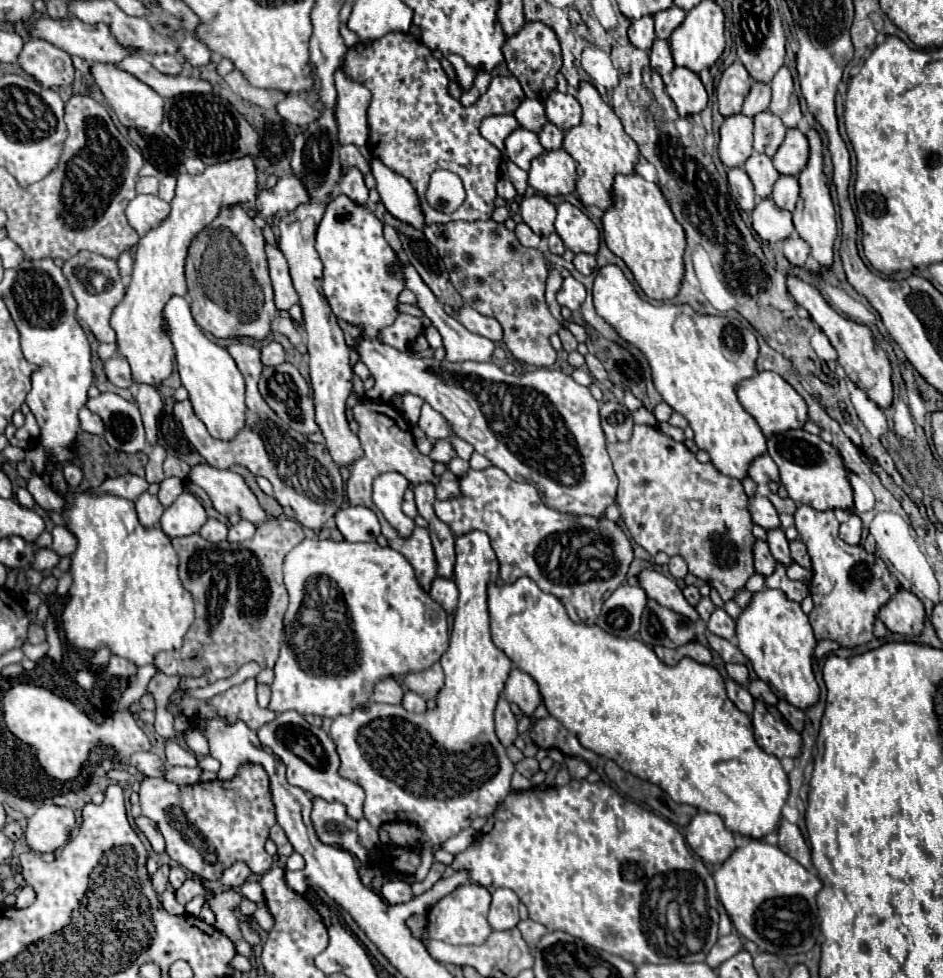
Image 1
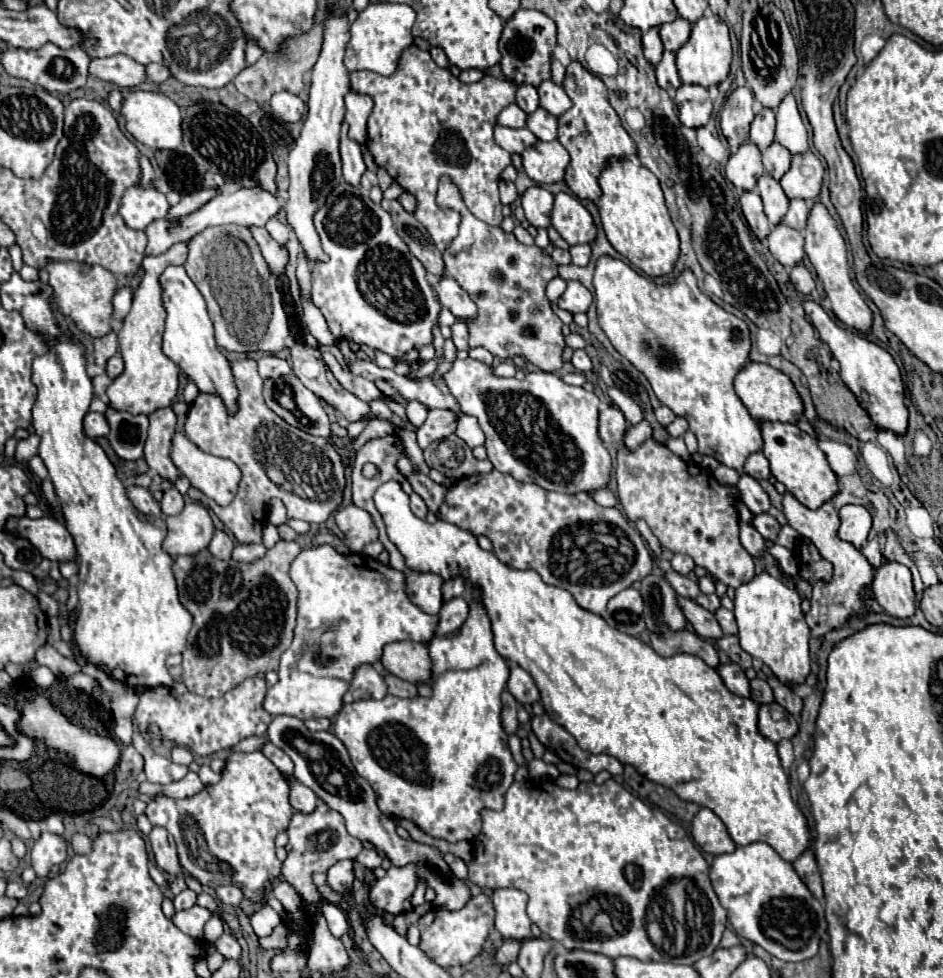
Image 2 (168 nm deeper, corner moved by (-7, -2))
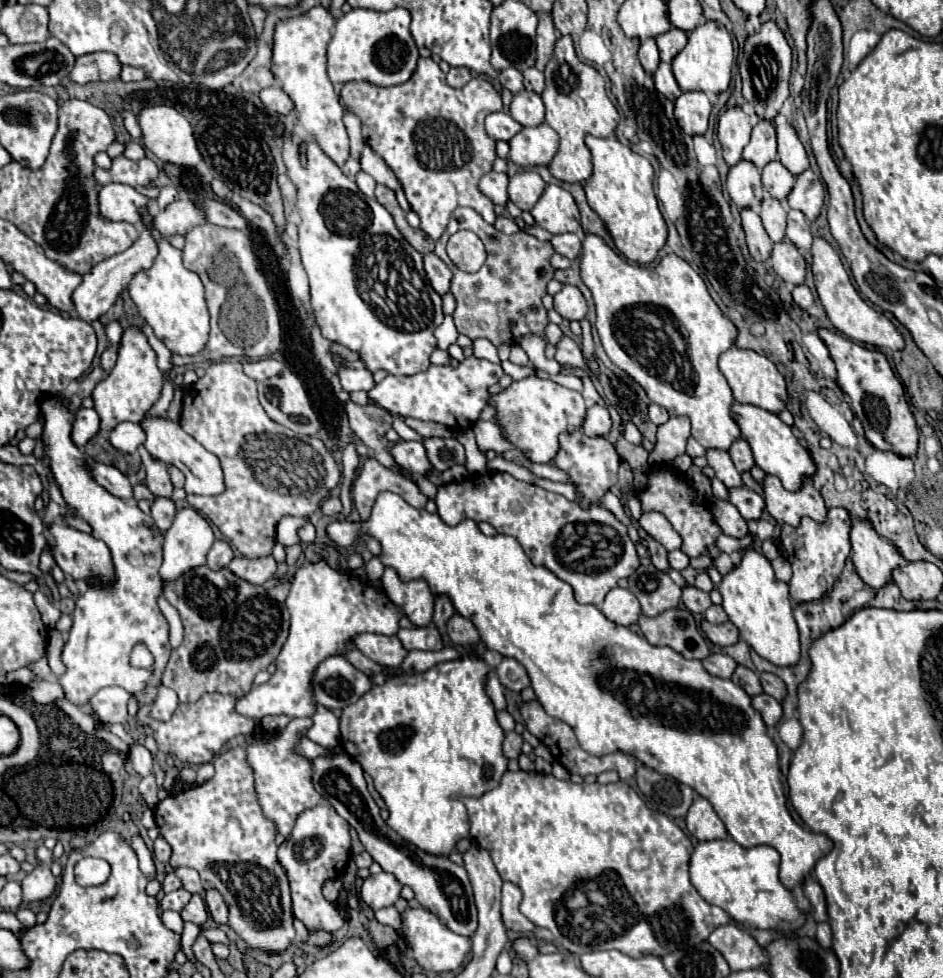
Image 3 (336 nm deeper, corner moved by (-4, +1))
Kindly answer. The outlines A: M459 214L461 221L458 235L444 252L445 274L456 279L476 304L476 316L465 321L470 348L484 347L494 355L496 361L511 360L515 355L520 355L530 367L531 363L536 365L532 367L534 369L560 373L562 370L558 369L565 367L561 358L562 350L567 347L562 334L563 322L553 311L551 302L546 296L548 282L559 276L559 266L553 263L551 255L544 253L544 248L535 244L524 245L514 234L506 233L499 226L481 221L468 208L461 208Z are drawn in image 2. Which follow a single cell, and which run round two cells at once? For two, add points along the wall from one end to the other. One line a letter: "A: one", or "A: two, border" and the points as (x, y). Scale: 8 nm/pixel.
A: one

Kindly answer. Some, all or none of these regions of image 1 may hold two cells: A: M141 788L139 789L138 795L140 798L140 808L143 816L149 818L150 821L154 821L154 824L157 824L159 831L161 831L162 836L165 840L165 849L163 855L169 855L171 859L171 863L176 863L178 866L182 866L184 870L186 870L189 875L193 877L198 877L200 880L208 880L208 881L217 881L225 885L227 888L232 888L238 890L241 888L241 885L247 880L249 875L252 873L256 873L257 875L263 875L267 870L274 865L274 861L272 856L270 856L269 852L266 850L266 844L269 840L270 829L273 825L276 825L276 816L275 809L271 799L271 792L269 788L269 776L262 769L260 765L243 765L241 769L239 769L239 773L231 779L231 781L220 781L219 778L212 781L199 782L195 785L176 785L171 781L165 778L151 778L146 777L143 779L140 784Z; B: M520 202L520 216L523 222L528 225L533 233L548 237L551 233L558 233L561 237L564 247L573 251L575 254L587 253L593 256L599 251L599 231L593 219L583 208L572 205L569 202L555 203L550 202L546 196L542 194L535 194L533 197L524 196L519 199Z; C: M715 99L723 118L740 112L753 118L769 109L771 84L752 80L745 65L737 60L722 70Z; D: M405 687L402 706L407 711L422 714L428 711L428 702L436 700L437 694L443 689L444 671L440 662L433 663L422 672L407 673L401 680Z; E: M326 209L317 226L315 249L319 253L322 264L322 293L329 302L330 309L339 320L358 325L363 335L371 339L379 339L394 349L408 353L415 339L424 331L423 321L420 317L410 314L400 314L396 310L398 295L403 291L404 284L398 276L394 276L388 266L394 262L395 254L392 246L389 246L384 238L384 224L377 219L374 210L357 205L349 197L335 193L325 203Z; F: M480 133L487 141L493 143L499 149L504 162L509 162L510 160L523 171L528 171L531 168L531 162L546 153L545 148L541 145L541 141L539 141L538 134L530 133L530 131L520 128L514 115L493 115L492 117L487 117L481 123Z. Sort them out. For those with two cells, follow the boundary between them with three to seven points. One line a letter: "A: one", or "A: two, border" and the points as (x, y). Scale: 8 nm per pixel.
A: two, border (252, 872), (241, 860), (236, 860), (222, 873), (220, 880)
B: two, border (557, 203), (554, 219), (555, 231)
C: two, border (752, 80), (751, 86), (741, 102), (742, 111)
D: two, border (405, 689), (409, 688), (416, 692), (427, 702)
E: two, border (399, 313), (390, 324), (377, 334), (378, 337)
F: two, border (519, 128), (504, 141), (504, 149), (509, 159)

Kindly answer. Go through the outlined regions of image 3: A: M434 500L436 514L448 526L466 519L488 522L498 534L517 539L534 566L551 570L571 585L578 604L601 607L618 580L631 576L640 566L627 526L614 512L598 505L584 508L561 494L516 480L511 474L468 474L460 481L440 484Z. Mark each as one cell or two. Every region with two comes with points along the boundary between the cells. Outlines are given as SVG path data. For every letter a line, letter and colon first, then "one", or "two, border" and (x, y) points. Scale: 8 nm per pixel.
A: one

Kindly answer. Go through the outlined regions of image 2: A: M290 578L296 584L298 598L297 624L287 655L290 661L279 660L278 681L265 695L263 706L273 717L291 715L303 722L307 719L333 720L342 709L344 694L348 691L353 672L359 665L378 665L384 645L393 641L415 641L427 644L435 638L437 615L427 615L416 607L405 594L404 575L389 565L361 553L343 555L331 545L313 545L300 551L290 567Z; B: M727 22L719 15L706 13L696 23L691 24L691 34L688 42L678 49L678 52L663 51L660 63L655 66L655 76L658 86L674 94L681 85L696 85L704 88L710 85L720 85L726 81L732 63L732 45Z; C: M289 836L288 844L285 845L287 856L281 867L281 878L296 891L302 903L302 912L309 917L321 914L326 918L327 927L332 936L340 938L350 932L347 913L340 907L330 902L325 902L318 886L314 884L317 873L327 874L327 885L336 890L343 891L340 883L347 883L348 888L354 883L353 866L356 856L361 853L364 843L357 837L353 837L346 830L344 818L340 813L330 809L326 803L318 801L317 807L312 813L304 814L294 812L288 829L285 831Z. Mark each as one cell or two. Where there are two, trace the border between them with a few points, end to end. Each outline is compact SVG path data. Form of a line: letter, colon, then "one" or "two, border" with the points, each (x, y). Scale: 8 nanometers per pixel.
A: one
B: two, border (675, 54), (676, 68), (682, 84)
C: two, border (353, 861), (351, 859), (340, 859), (327, 873)

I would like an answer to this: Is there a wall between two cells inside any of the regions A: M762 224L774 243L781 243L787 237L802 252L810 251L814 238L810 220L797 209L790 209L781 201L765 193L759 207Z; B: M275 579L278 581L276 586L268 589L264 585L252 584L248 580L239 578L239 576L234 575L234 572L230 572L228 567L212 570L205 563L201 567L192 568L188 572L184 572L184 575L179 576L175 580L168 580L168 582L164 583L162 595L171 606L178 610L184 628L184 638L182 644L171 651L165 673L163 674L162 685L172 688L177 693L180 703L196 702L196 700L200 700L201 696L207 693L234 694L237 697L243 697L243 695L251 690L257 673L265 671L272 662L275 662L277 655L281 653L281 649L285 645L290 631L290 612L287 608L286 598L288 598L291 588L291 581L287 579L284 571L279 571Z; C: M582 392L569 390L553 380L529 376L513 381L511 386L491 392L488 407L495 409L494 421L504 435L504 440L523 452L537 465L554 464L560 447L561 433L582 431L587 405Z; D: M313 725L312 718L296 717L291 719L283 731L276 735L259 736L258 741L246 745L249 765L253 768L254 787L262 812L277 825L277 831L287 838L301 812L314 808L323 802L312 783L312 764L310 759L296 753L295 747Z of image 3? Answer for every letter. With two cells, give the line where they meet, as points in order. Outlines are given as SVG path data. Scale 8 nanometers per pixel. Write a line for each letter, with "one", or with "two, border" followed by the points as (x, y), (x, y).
A: two, border (789, 208), (785, 221), (786, 236)
B: one
C: one
D: one

